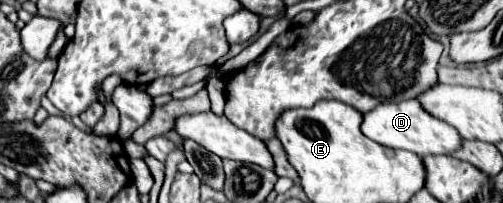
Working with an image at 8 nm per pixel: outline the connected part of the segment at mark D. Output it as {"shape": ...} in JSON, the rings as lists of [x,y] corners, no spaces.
{"shape":[[[410,98],[406,102],[384,102],[382,106],[376,106],[374,110],[366,112],[364,122],[362,122],[362,134],[382,146],[410,150],[418,156],[452,154],[462,144],[462,136],[454,128],[450,128],[450,126],[446,126],[446,122],[440,122],[434,116],[430,116],[420,106],[420,102],[414,98]]]}

